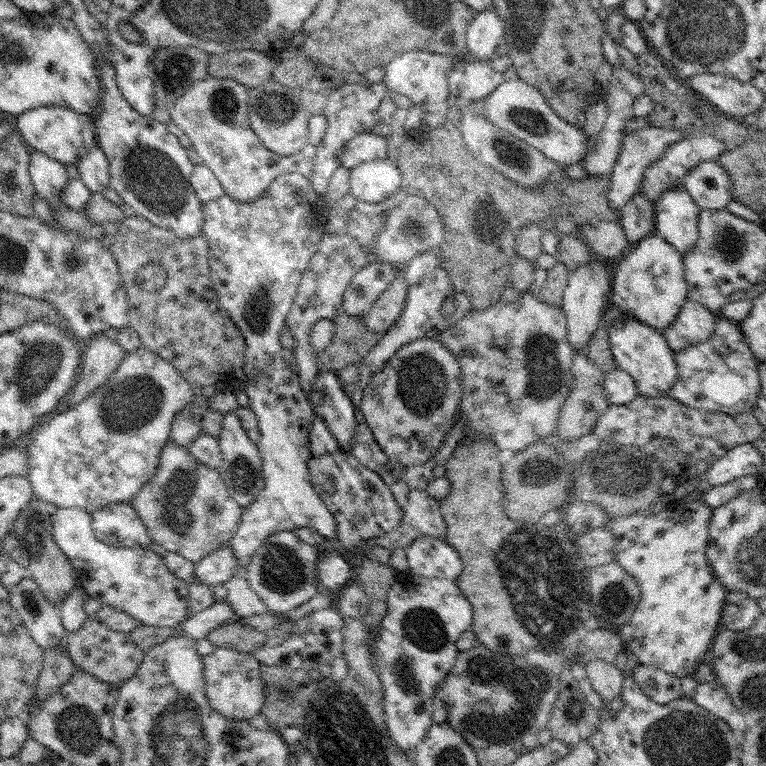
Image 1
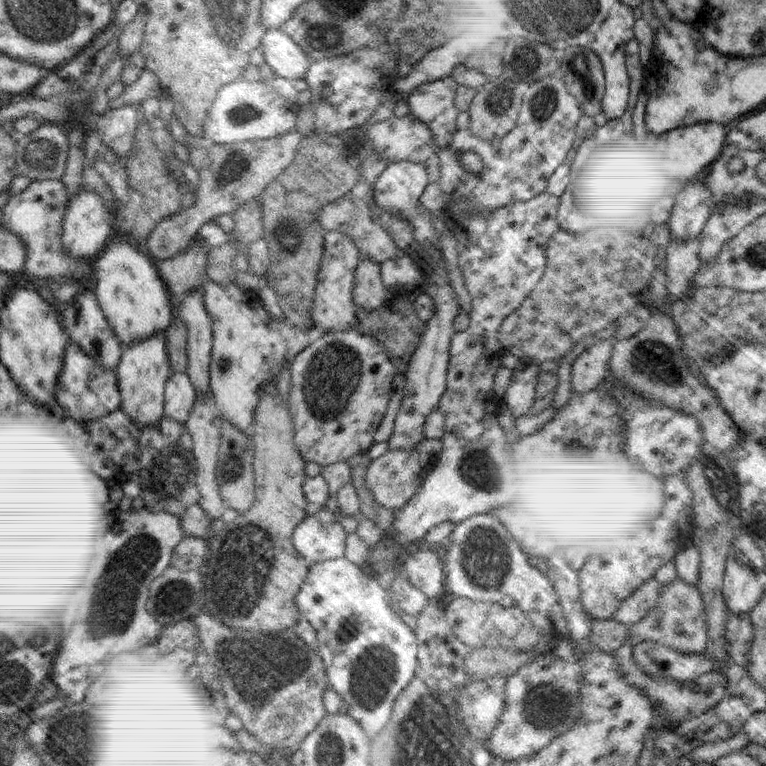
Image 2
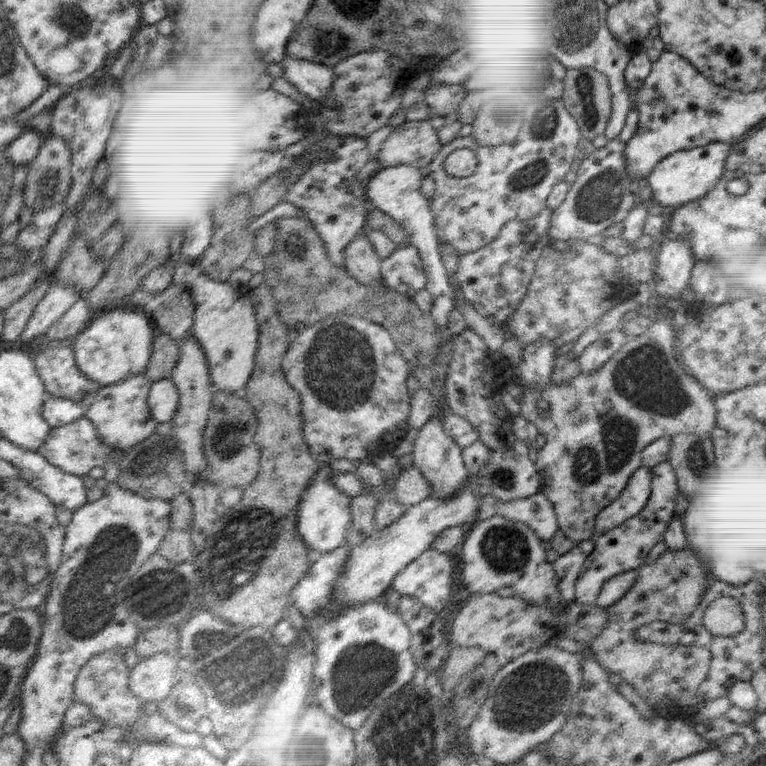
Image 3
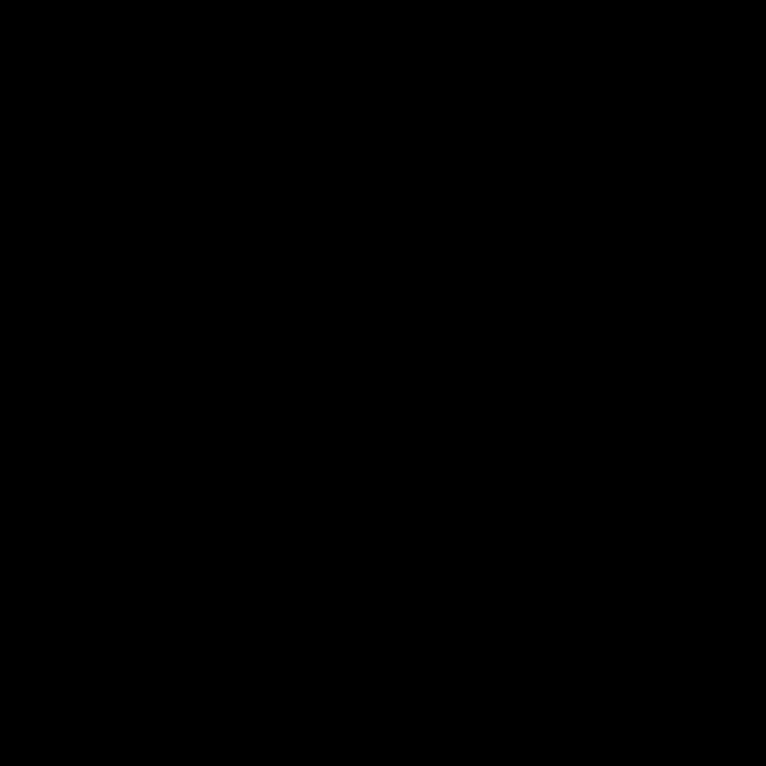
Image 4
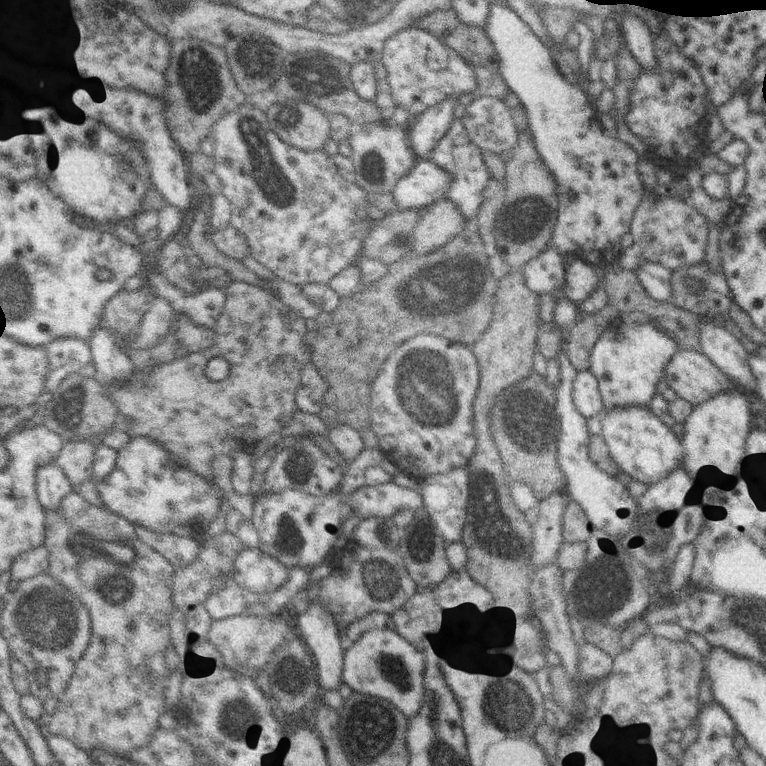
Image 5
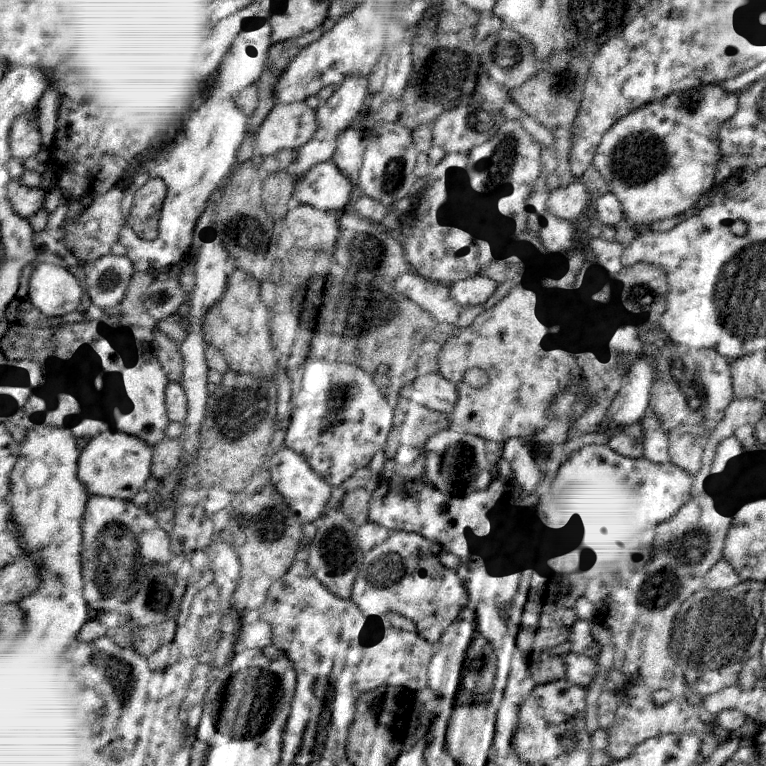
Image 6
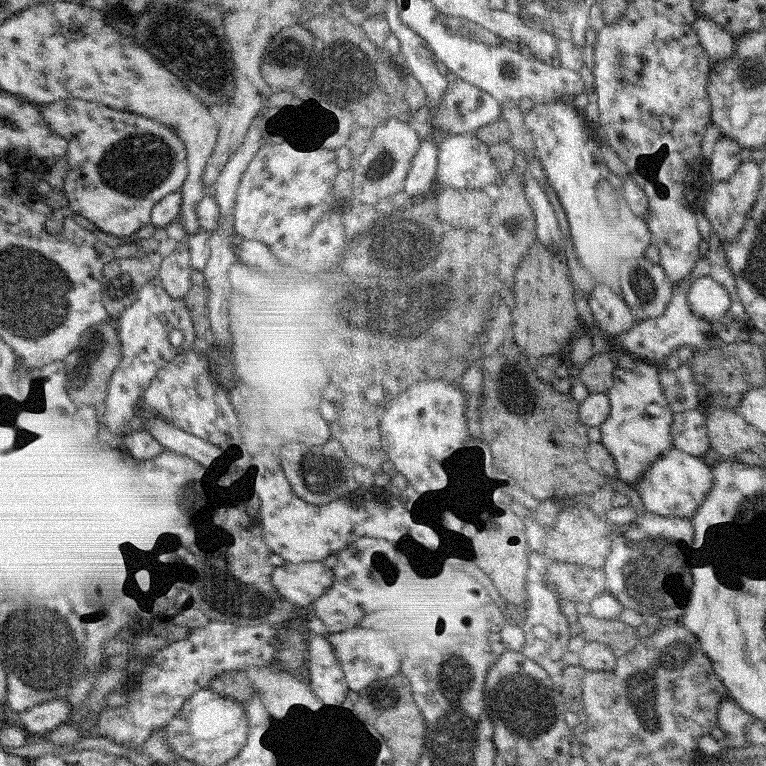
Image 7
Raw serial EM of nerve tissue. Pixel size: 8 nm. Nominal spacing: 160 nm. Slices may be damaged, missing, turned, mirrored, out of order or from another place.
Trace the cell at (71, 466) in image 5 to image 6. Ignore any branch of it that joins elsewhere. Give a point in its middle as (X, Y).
(685, 450)

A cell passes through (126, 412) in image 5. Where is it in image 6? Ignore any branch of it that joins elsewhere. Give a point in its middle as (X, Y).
(510, 342)

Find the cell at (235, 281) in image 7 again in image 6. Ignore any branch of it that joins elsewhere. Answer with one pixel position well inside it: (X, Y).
(474, 291)

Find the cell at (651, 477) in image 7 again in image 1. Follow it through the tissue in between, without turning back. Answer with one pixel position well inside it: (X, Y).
(642, 351)

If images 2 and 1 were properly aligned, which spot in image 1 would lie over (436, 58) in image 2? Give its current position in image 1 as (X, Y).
(348, 72)

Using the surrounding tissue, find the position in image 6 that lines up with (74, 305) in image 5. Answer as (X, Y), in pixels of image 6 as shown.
(691, 290)

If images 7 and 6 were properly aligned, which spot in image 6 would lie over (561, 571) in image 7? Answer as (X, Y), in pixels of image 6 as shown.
(206, 567)

